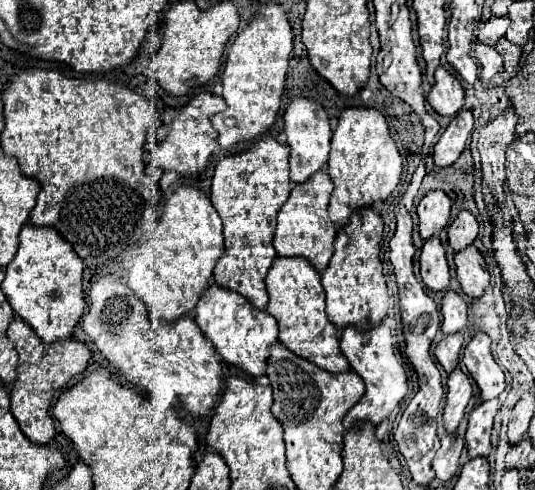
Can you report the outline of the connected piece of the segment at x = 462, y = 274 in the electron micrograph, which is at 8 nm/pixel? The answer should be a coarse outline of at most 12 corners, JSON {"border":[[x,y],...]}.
{"border":[[472,244],[454,256],[462,292],[480,298],[488,268]]}

